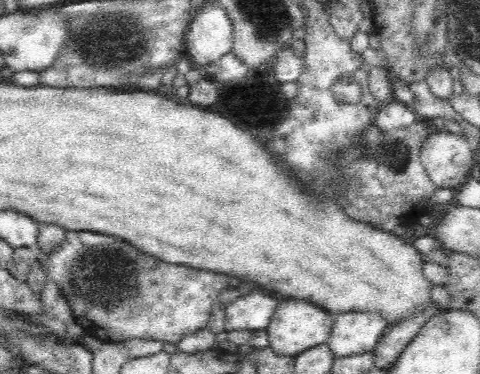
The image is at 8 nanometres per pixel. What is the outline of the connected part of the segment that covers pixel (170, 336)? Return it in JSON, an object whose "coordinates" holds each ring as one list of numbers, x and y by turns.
{"coordinates":[[66,231,63,244,47,255,41,272,46,272,48,279,59,285,75,322,85,330,85,334,102,343,145,338,178,345,184,337,207,328,212,303,227,287,228,281,228,278,223,278,223,274,209,274,205,270,157,262,127,242,121,242,119,238,87,231]]}

